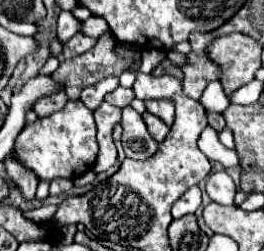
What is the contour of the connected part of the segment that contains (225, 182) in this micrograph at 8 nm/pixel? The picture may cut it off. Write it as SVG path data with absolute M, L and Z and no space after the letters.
M219 171L219 173L211 173L207 177L205 191L211 197L211 201L215 201L219 205L233 205L233 197L235 197L237 187L225 171Z

